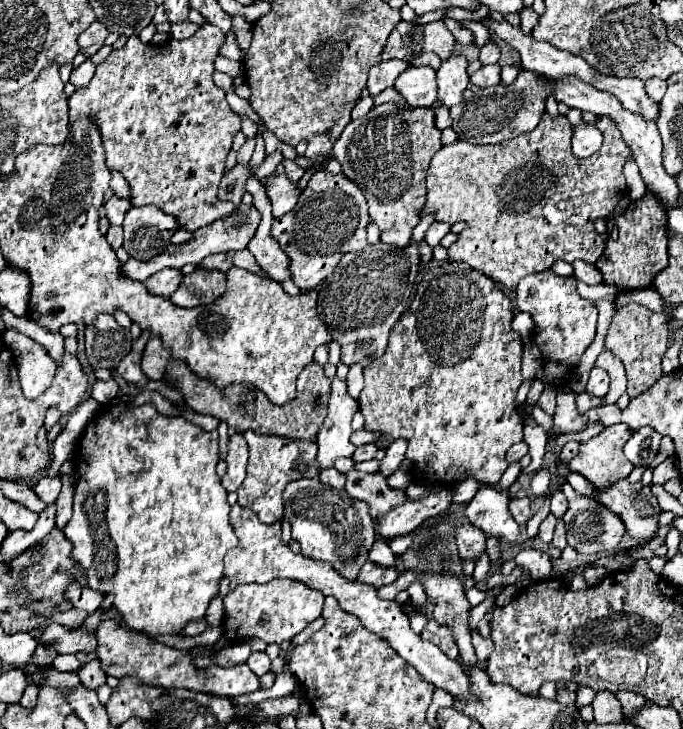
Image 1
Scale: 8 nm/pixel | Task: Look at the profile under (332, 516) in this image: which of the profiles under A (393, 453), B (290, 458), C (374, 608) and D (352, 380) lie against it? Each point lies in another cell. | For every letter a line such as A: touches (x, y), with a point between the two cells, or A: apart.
A: apart
B: touches (284, 488)
C: touches (329, 564)
D: apart

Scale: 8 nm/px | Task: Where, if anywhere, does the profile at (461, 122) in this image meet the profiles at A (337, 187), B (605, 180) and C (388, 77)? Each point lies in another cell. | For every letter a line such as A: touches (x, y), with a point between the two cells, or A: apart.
A: apart
B: touches (504, 140)
C: apart

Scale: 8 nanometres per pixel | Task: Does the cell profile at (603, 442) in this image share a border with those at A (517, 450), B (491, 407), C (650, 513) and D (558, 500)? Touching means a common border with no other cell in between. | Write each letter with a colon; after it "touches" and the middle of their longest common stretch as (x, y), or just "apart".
A: apart
B: apart
C: touches (612, 484)
D: apart

